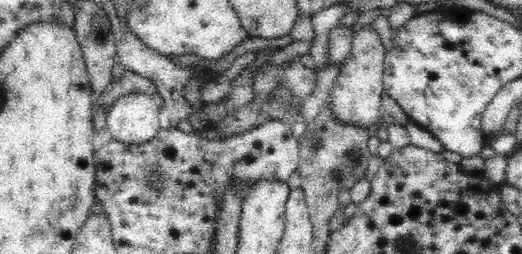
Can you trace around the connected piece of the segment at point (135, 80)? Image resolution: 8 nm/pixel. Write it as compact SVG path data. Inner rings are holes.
M125 70L120 80L111 82L102 94L94 95L94 105L100 103L103 108L110 108L118 98L131 93L147 93L155 96L158 94L158 88L150 78Z

